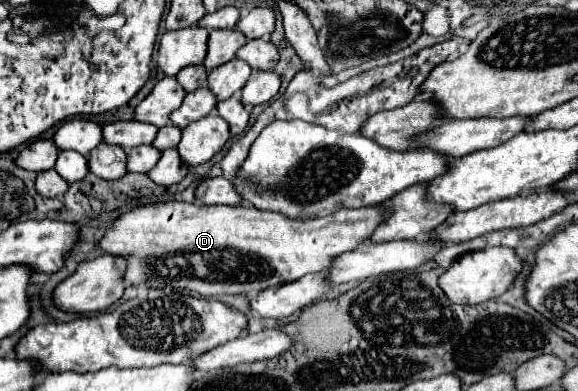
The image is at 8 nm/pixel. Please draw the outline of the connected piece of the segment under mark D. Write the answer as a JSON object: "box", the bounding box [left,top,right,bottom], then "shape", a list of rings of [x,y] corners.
{"box":[99,202,389,298],"shape":[[[157,202],[147,206],[137,206],[135,210],[123,214],[115,220],[113,228],[103,234],[99,246],[109,254],[123,254],[127,258],[127,286],[139,286],[149,280],[151,288],[171,286],[175,290],[195,292],[203,298],[213,298],[219,294],[247,294],[255,296],[261,290],[277,284],[295,282],[303,274],[329,270],[333,260],[371,240],[375,228],[389,216],[383,204],[367,208],[339,208],[323,218],[295,220],[279,212],[257,210],[255,206],[197,206],[187,202]]]}

